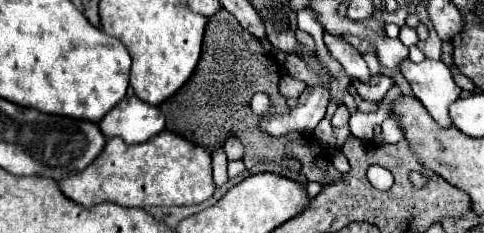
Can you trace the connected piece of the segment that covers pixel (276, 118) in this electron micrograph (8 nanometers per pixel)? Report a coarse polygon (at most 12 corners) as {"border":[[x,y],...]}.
{"border":[[309,87],[283,115],[267,115],[259,129],[271,137],[311,135],[325,117],[329,91]]}

